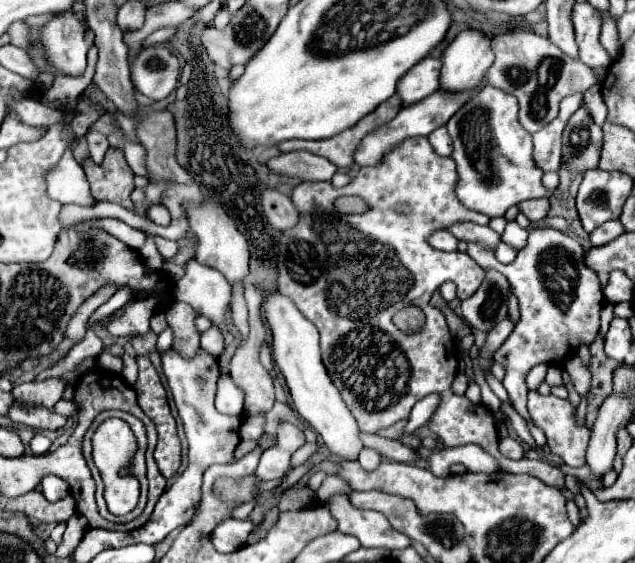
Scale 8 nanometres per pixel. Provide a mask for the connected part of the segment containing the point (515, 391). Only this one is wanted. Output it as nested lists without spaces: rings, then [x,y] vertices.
[[[536,227],[530,231],[528,245],[518,253],[518,257],[510,265],[502,265],[492,251],[480,245],[468,245],[468,255],[482,269],[496,269],[504,273],[512,285],[514,295],[520,303],[520,321],[510,333],[510,337],[496,349],[494,361],[500,363],[506,371],[504,387],[510,393],[514,409],[528,421],[524,379],[528,371],[540,363],[550,361],[566,361],[578,347],[590,345],[598,335],[600,327],[600,311],[604,305],[602,283],[598,273],[592,271],[586,263],[586,249],[578,243],[578,239],[552,229],[552,227]]]

